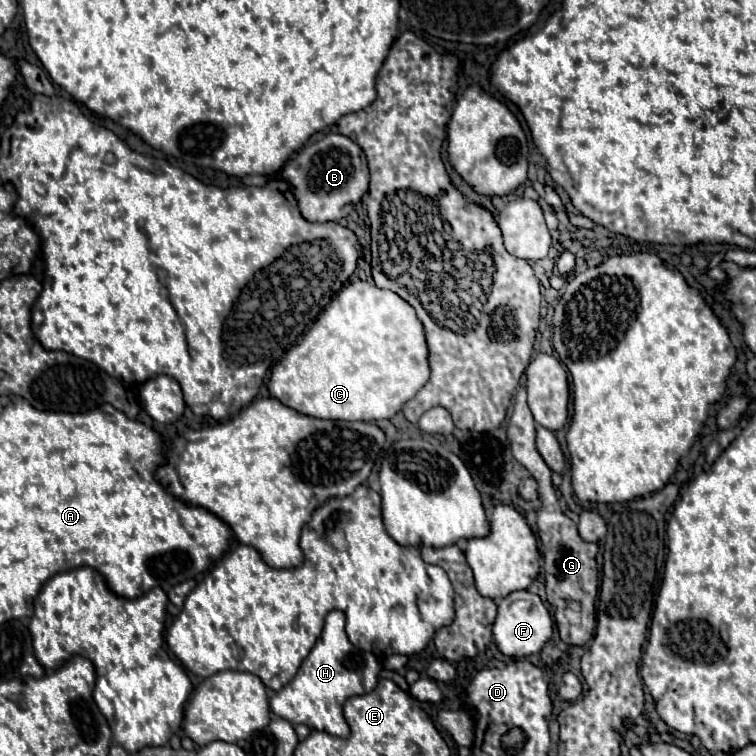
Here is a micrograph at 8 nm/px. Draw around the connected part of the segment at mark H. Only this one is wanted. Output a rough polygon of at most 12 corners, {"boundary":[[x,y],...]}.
{"boundary":[[345,613],[325,617],[321,643],[271,711],[347,737],[347,697],[377,685],[377,657],[353,655]]}

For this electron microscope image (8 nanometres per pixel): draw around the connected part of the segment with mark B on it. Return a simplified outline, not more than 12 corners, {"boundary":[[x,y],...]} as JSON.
{"boundary":[[329,133],[281,171],[303,219],[339,221],[367,193],[363,151]]}

